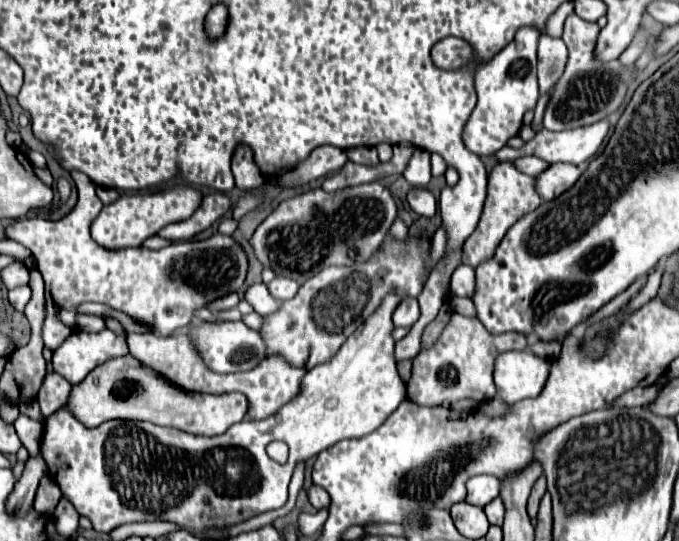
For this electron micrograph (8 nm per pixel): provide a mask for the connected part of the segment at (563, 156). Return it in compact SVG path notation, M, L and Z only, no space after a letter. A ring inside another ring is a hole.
M600 120L596 124L590 124L590 126L580 126L580 128L572 128L572 130L562 130L562 132L546 132L544 128L536 132L536 136L524 144L524 148L520 150L514 150L510 146L504 146L502 150L498 150L494 156L502 162L502 160L514 160L514 158L520 158L520 156L538 156L538 158L544 158L548 164L554 164L554 162L570 162L570 164L576 164L576 166L582 166L584 162L588 162L590 158L596 156L596 152L600 150L606 134L610 130L610 124L606 120Z

